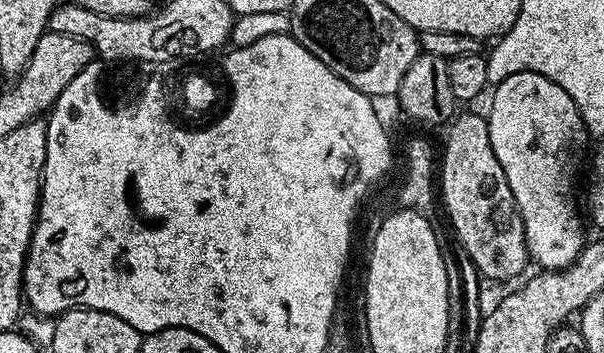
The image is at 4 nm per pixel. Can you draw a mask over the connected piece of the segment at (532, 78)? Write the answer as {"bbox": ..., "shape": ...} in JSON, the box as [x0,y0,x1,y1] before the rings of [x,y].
{"bbox":[487,72,587,270],"shape":[[[520,72],[519,74],[511,74],[502,84],[496,85],[492,89],[493,101],[489,104],[489,112],[487,111],[487,119],[489,121],[489,133],[491,134],[491,146],[495,150],[495,158],[499,158],[499,166],[503,166],[503,174],[507,174],[507,186],[511,186],[511,194],[517,203],[517,209],[521,215],[521,221],[525,227],[525,242],[529,246],[529,254],[532,263],[540,266],[545,270],[556,270],[566,268],[571,262],[575,262],[575,258],[580,254],[582,248],[587,243],[585,237],[585,228],[581,225],[581,216],[577,213],[577,159],[581,156],[581,151],[585,148],[585,140],[587,141],[587,133],[585,123],[579,114],[579,110],[575,106],[575,102],[571,98],[571,94],[567,94],[567,90],[563,90],[563,86],[555,86],[555,82],[551,82],[547,78],[543,78],[543,74],[535,74],[534,72]]]}

